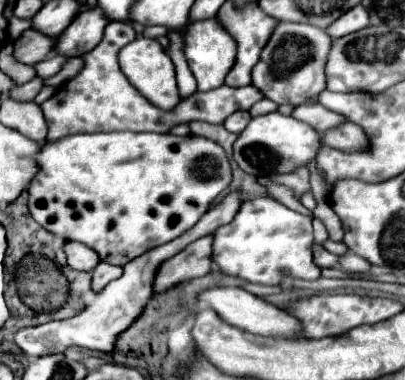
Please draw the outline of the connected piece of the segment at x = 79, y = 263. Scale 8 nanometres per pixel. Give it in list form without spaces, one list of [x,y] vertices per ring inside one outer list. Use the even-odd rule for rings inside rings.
[[[66,242],[64,252],[68,256],[68,266],[74,270],[90,272],[100,262],[98,254],[80,242]]]

